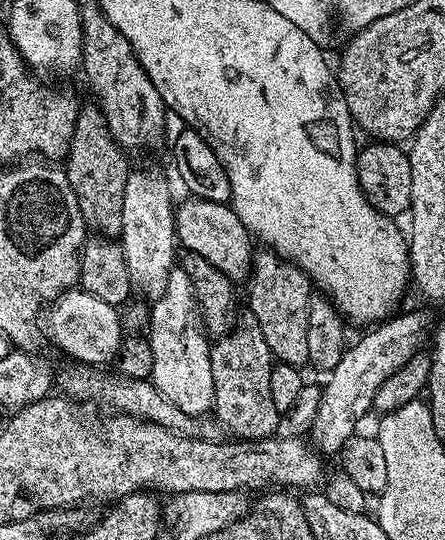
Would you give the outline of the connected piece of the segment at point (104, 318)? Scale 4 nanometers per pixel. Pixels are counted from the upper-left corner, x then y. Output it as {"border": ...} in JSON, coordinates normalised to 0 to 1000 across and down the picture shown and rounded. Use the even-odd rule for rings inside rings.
{"border":[[[184,533],[144,537],[112,561],[101,619],[117,626],[171,672],[189,678],[229,680],[229,670],[256,672],[267,661],[267,643],[276,639],[281,604],[265,572],[236,556],[218,556]]]}

